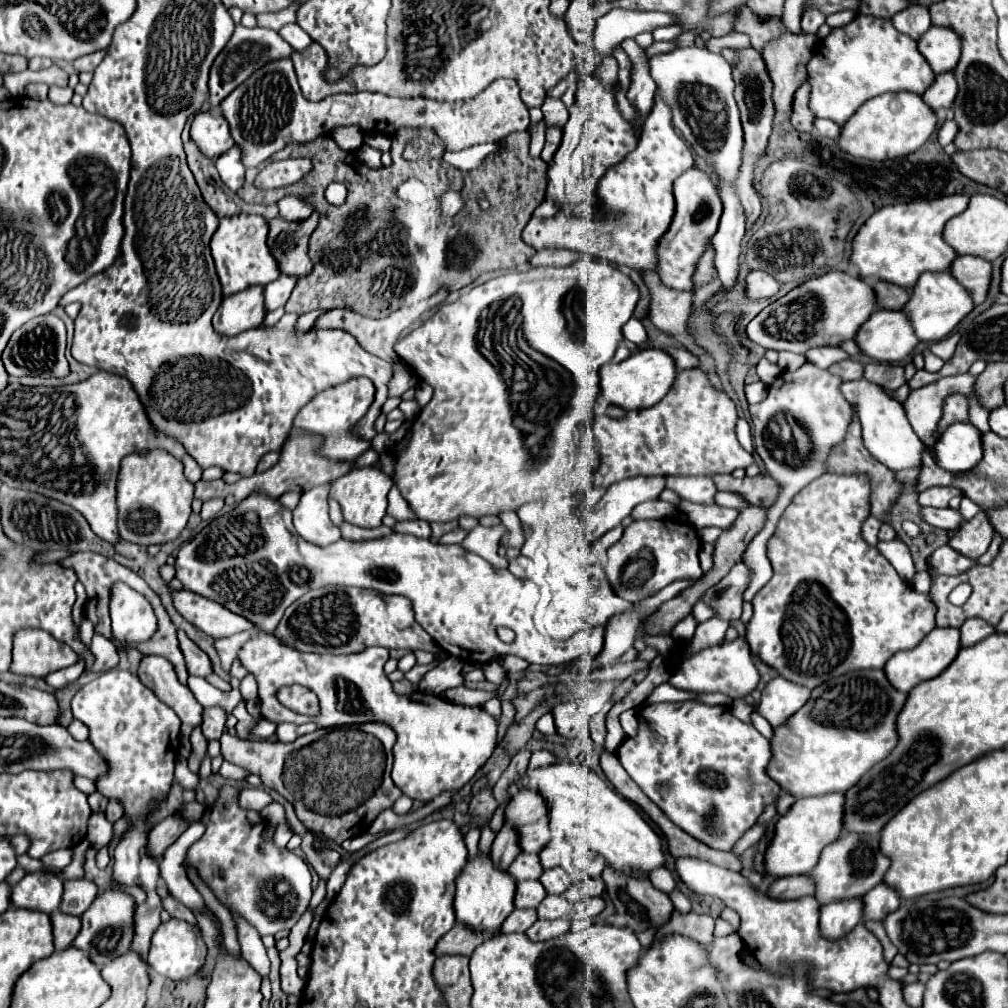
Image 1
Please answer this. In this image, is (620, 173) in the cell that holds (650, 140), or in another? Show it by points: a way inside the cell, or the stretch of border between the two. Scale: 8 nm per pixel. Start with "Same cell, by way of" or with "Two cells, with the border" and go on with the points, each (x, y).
Same cell, by way of (638, 159)

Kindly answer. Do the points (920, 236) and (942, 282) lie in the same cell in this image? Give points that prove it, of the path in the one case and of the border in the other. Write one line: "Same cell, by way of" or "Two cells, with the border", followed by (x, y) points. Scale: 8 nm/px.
Two cells, with the border (910, 291), (914, 288), (916, 281), (918, 281), (918, 279), (923, 274), (926, 274), (927, 272), (937, 273), (949, 270)

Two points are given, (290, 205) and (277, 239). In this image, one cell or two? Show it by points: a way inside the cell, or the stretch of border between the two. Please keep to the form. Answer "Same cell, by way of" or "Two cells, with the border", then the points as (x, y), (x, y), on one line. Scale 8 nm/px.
Two cells, with the border (279, 216), (282, 219), (287, 219), (288, 221), (296, 222), (307, 219), (308, 217), (310, 217), (310, 215), (312, 215), (313, 212)

